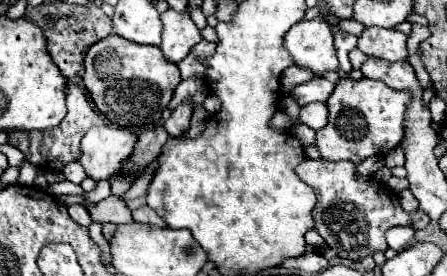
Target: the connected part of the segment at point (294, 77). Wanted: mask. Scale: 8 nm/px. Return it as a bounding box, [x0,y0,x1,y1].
[281,65,314,93]

